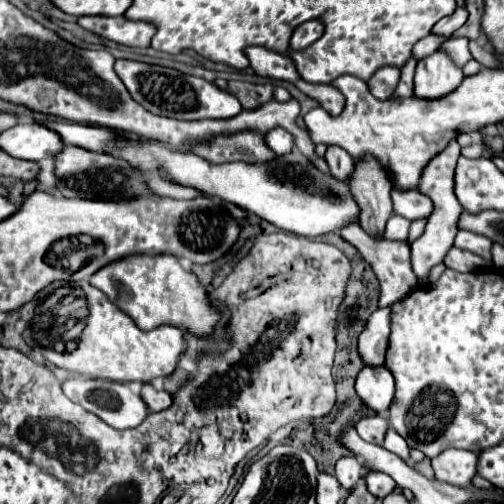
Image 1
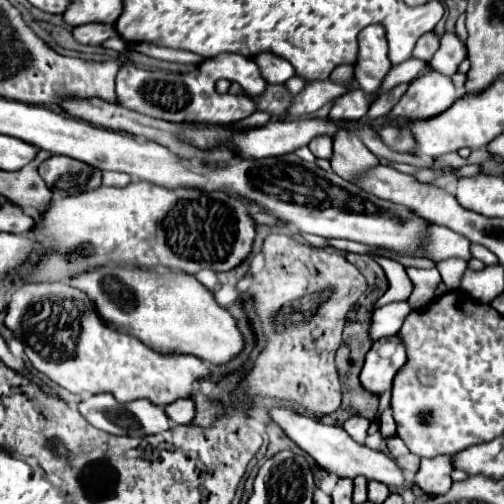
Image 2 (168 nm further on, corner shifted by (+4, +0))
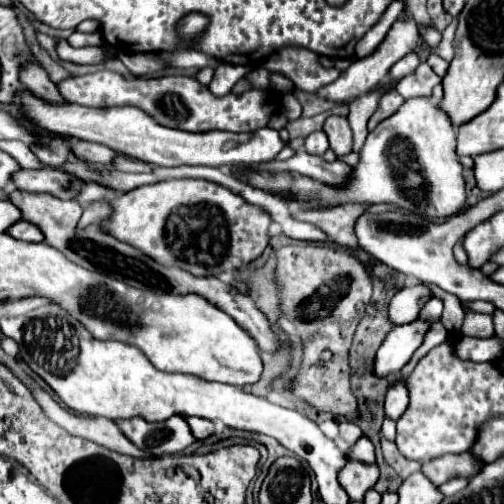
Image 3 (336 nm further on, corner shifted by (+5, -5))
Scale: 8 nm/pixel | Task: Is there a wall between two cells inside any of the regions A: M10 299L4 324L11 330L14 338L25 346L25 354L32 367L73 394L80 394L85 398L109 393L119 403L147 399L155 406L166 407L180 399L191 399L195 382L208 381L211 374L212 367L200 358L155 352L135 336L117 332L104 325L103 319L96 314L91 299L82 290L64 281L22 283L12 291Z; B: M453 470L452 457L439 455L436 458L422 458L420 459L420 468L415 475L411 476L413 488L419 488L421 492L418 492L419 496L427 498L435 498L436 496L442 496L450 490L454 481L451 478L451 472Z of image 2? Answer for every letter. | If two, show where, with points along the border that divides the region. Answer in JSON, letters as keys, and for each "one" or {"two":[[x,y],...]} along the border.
{"A":"one","B":"one"}

